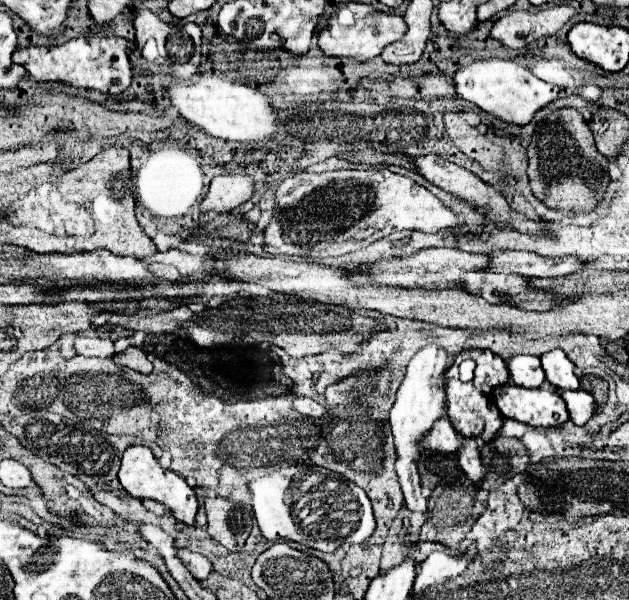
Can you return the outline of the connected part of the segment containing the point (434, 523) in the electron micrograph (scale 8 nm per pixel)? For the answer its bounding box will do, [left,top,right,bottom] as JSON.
[419,486,487,548]

